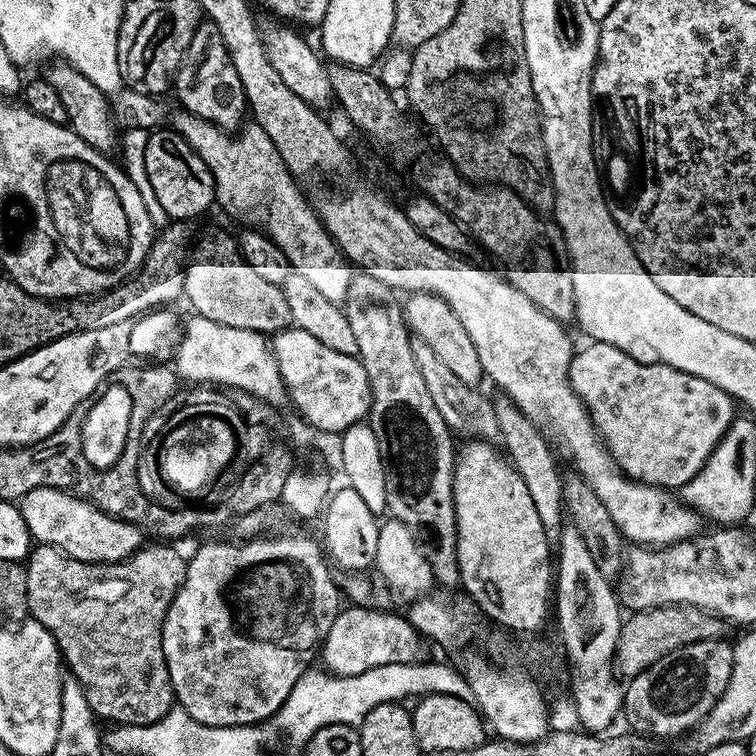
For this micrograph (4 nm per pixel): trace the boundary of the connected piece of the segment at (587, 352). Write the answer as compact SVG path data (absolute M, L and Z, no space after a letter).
M595 342L585 343L584 349L577 351L570 362L568 377L574 394L588 408L596 432L604 441L604 447L614 458L614 462L631 480L642 484L653 484L655 488L679 490L683 488L710 458L714 446L726 434L734 419L734 400L731 396L704 378L672 369L670 365L643 364L635 361L630 354L614 345Z

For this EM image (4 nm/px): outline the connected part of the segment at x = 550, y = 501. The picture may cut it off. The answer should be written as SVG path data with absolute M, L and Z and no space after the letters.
M497 399L495 408L498 414L499 439L504 440L502 446L506 451L507 459L522 478L522 482L526 482L526 490L530 490L530 499L533 500L534 506L538 510L538 518L542 521L549 541L559 541L562 525L566 520L566 509L564 506L564 481L562 471L560 472L559 466L556 465L557 457L543 432L530 422L530 418L526 418L526 414L522 414L522 410L518 410L518 406L514 406L512 400Z

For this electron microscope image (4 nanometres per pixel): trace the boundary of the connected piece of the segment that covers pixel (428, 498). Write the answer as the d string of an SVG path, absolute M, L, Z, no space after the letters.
M360 270L353 275L342 307L358 342L358 359L366 370L366 378L370 378L372 409L367 419L381 451L387 513L414 534L423 557L430 564L433 581L438 586L457 587L460 571L453 502L456 444L451 428L434 406L425 379L414 362L413 337L404 319L401 297L397 289Z

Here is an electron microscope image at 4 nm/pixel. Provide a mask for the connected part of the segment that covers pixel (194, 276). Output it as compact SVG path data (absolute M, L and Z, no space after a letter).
M208 232L193 247L185 263L184 295L192 310L219 325L275 335L291 327L292 315L281 285L264 281L244 260L237 239L224 232Z

